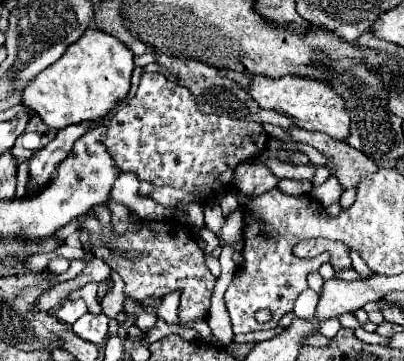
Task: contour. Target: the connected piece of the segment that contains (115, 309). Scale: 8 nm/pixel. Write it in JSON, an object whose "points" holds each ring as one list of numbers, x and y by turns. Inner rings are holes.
{"points":[[111,271,110,276,114,282,113,291,110,295,103,298,100,305,102,307,102,311,109,319,116,319,123,309,122,304,125,295,124,282,115,271]]}

